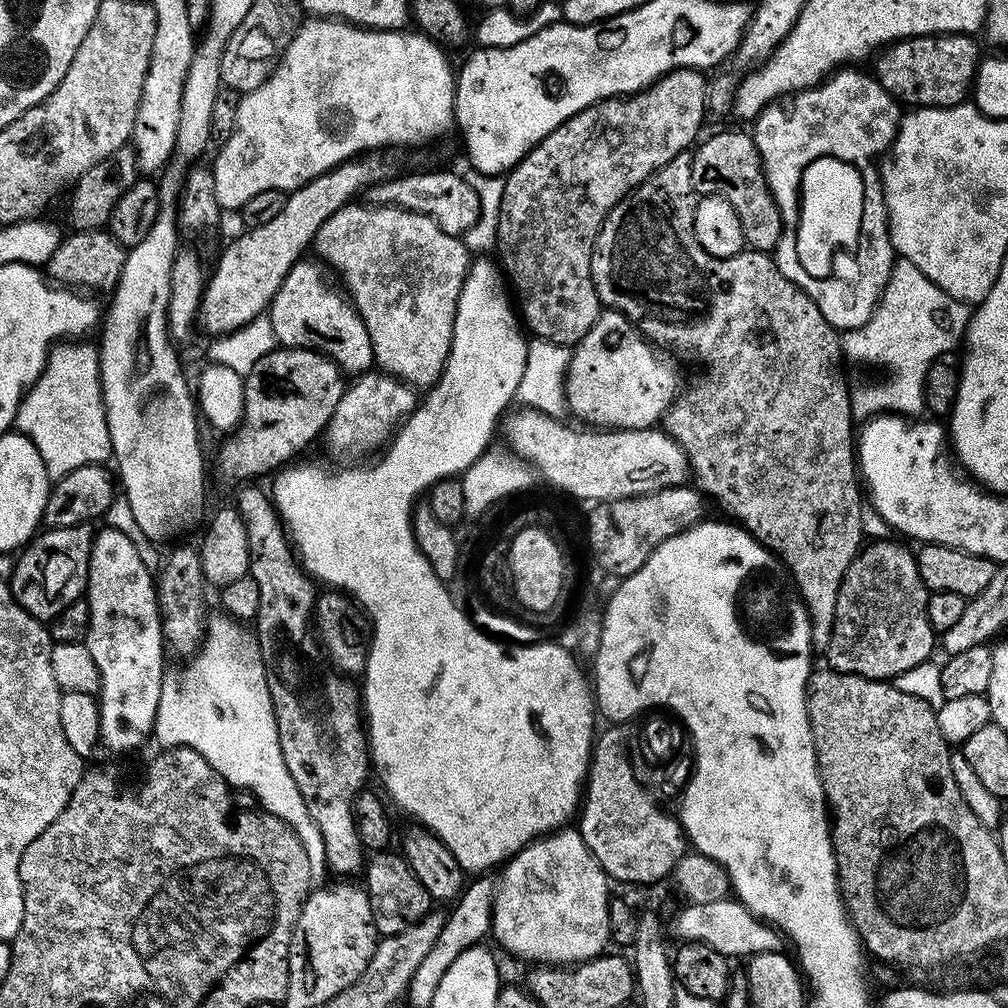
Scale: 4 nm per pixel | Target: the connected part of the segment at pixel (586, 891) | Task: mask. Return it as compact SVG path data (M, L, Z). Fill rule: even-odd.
M565 826L541 836L521 848L503 865L504 877L496 885L496 901L492 904L491 935L508 952L524 960L536 960L540 966L571 966L581 960L592 960L609 947L608 893L609 877L581 838L575 827Z

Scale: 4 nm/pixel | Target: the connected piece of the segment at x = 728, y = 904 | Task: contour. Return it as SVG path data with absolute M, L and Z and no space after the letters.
M725 898L718 902L702 902L701 904L683 905L684 909L676 916L676 932L684 942L705 944L718 954L729 958L744 956L751 958L759 952L781 951L781 933L777 932L771 924L765 924L759 916L754 915L747 906L735 898Z

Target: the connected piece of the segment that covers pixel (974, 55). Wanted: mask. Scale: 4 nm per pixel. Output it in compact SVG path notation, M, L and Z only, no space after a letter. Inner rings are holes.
M946 32L895 41L875 57L875 78L904 106L949 108L963 104L969 99L972 86L976 83L976 71L982 59L982 51L972 40L975 39L968 34Z

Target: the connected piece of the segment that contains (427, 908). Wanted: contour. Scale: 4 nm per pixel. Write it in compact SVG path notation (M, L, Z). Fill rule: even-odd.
M381 850L369 855L362 872L362 886L370 898L370 914L374 914L374 926L381 937L402 934L402 930L426 918L434 908L432 896L426 894L426 886L418 882L418 874L410 870L407 860L399 851L392 851Z

